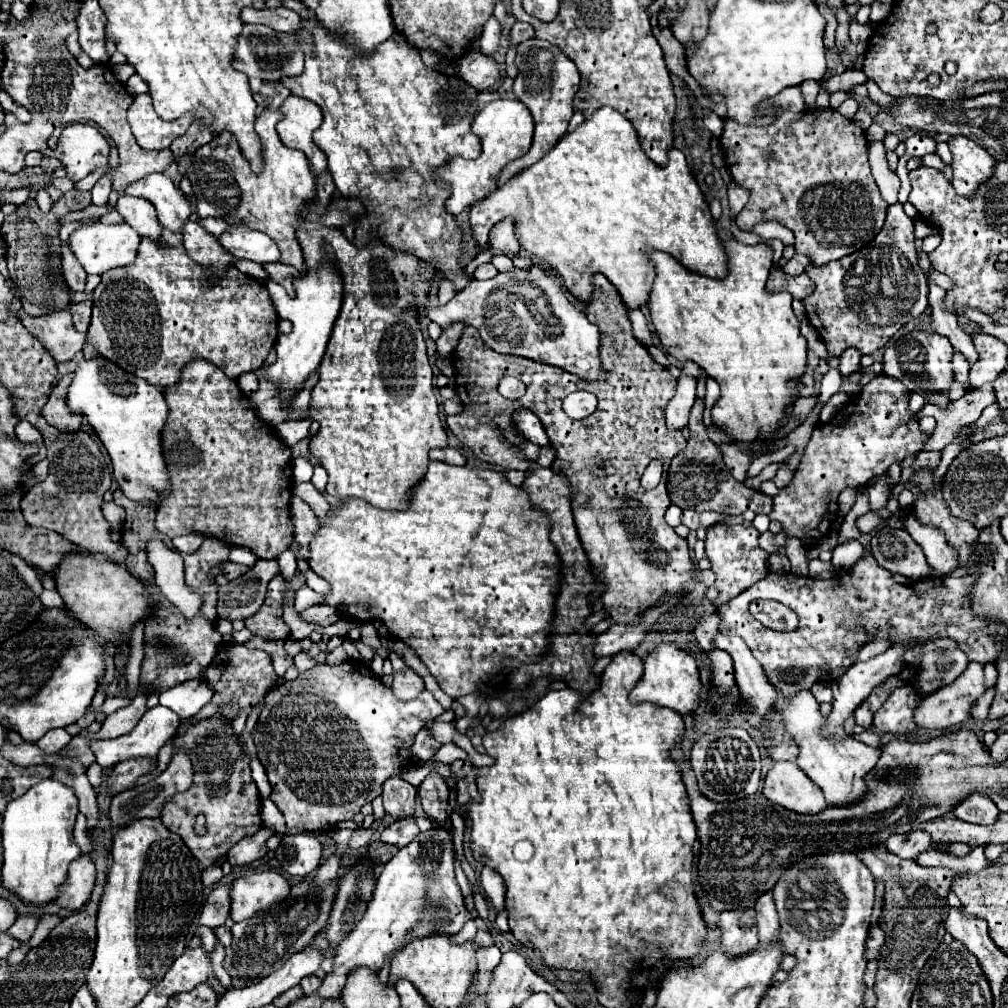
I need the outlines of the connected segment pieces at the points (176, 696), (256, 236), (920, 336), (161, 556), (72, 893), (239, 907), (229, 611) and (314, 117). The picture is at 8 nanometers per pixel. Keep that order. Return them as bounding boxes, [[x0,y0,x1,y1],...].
[[160,676,214,720],[218,226,280,264],[884,330,954,394],[146,540,202,618],[56,854,96,910],[230,870,290,922],[218,570,266,620],[276,96,328,176]]

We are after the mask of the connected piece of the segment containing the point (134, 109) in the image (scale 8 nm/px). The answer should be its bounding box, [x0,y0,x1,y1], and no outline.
[128,94,192,150]

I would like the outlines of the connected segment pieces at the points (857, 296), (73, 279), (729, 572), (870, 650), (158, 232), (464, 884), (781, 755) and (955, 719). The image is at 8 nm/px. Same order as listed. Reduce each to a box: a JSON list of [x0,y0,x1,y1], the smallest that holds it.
[[802,202,928,358],[62,244,86,292],[706,524,768,606],[858,640,888,662],[116,196,162,242],[455,855,474,910],[770,740,798,762],[914,662,986,730]]

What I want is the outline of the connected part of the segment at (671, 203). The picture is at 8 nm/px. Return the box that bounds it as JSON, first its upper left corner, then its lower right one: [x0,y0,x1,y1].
[470,108,728,306]

